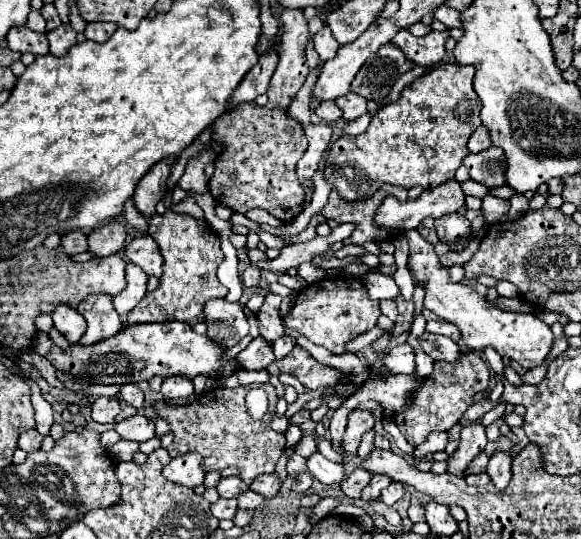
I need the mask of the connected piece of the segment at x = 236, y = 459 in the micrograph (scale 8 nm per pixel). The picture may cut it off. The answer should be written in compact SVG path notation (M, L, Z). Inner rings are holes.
M252 383L252 385L240 385L234 389L218 387L218 389L208 389L202 395L196 397L196 401L182 405L182 407L170 407L166 409L164 405L156 405L160 411L160 417L170 423L174 443L166 449L172 457L182 455L182 453L198 453L202 457L202 469L208 471L222 471L226 467L236 467L240 471L240 479L244 483L252 483L258 475L264 473L274 473L276 461L280 459L284 447L286 447L286 437L284 433L278 433L270 427L270 419L276 413L276 389L270 383ZM252 387L260 387L268 393L268 413L264 419L254 421L244 405L244 397Z

